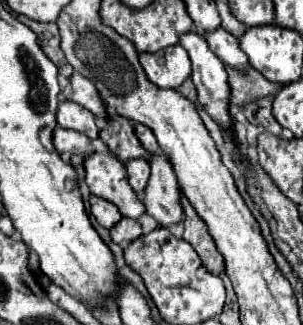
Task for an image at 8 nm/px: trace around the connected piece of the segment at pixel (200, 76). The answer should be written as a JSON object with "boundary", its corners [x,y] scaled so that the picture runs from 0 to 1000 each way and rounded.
{"boundary":[[[594,105],[594,135],[614,148],[634,185],[634,246],[653,277],[653,308],[667,314],[673,338],[726,382],[759,388],[752,351],[752,308],[759,308],[759,265],[739,197],[719,172],[680,142],[680,123],[647,105]]]}

